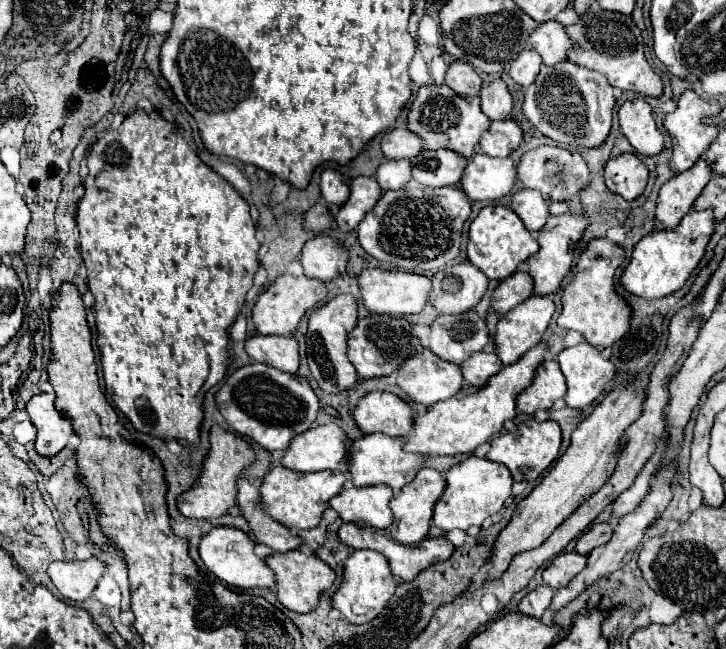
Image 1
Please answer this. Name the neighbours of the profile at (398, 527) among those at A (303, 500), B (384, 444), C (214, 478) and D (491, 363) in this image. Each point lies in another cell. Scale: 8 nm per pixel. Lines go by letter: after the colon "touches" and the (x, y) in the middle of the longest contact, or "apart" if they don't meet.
A: apart
B: touches (409, 481)
C: apart
D: apart

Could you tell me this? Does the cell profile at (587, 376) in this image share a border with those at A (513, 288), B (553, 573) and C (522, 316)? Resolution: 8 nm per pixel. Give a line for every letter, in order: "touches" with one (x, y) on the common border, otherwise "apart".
A: apart
B: apart
C: apart

